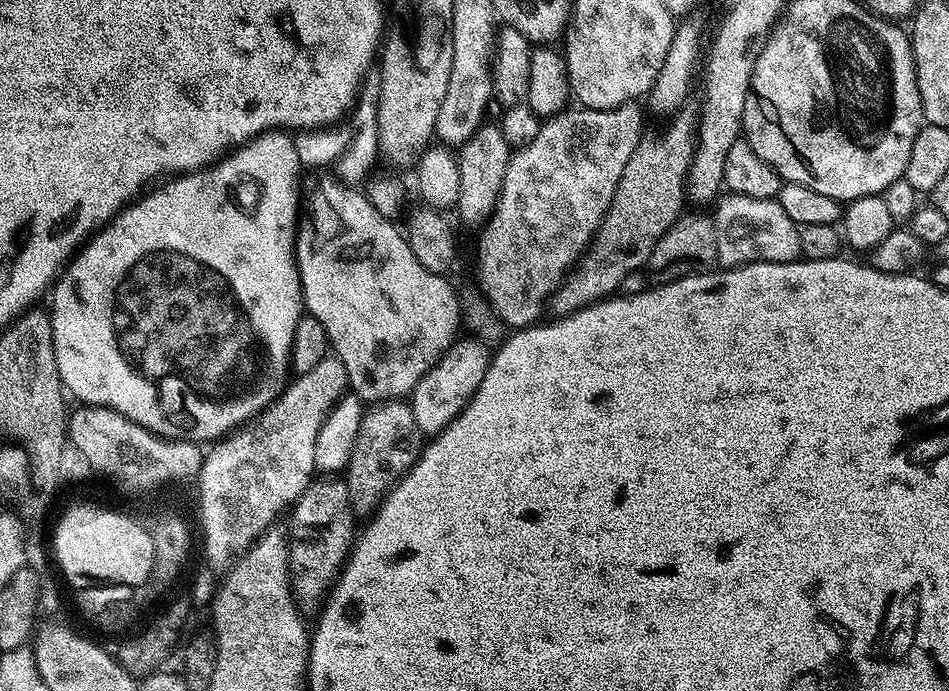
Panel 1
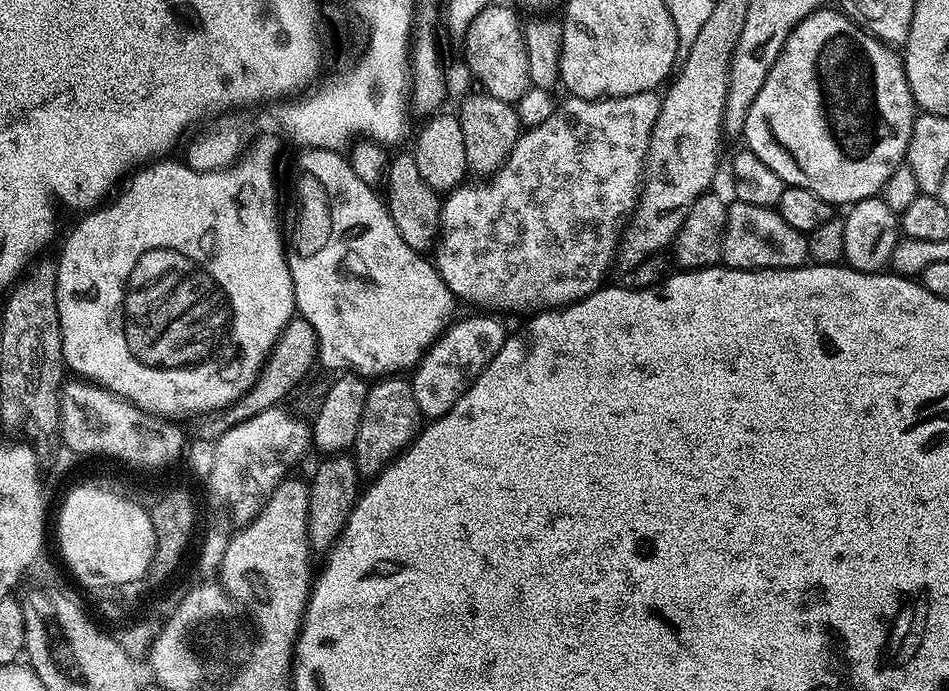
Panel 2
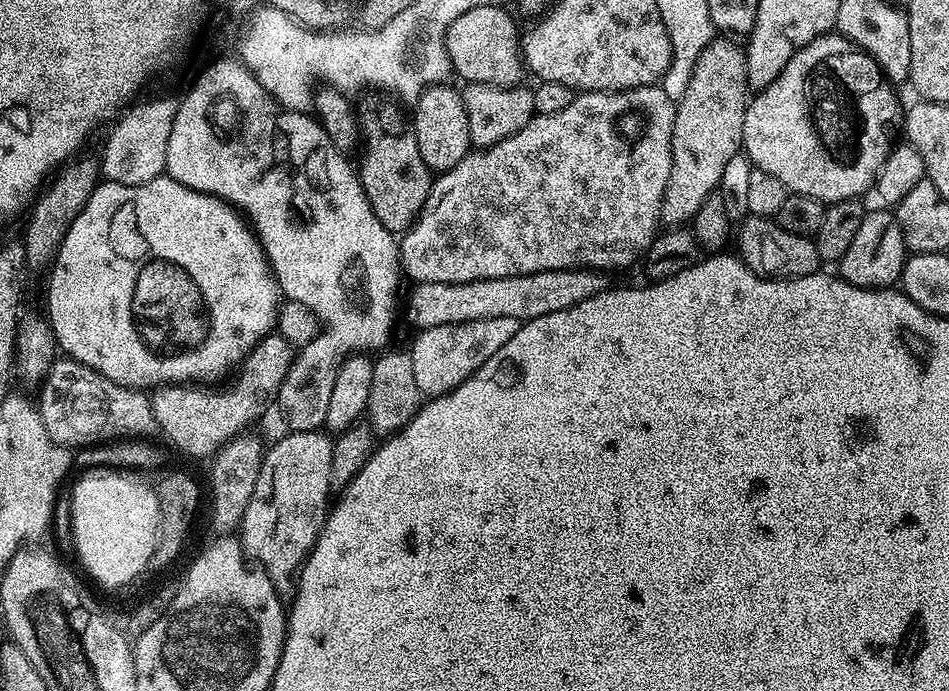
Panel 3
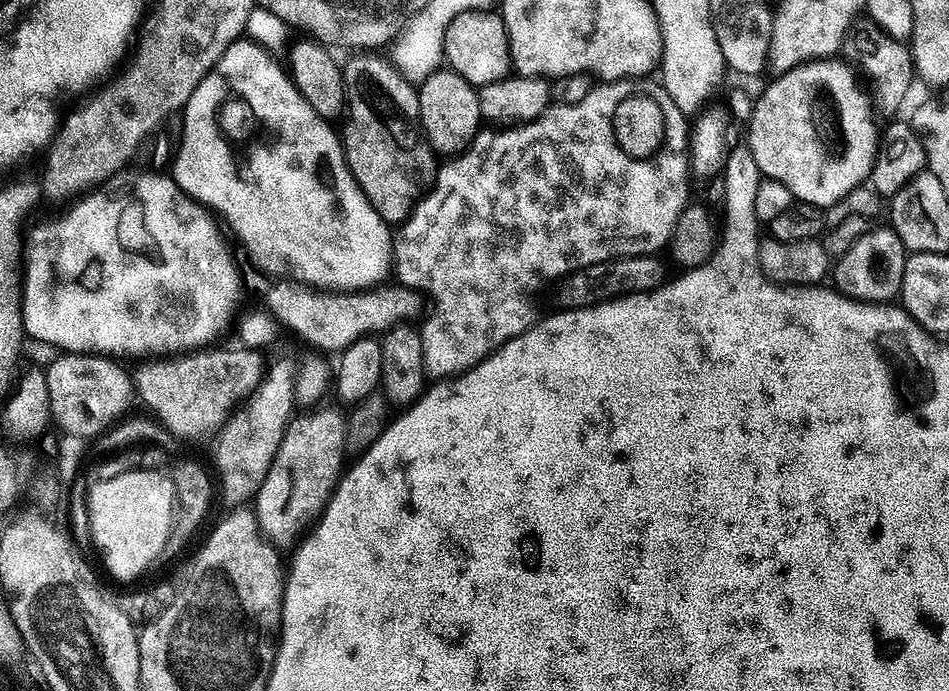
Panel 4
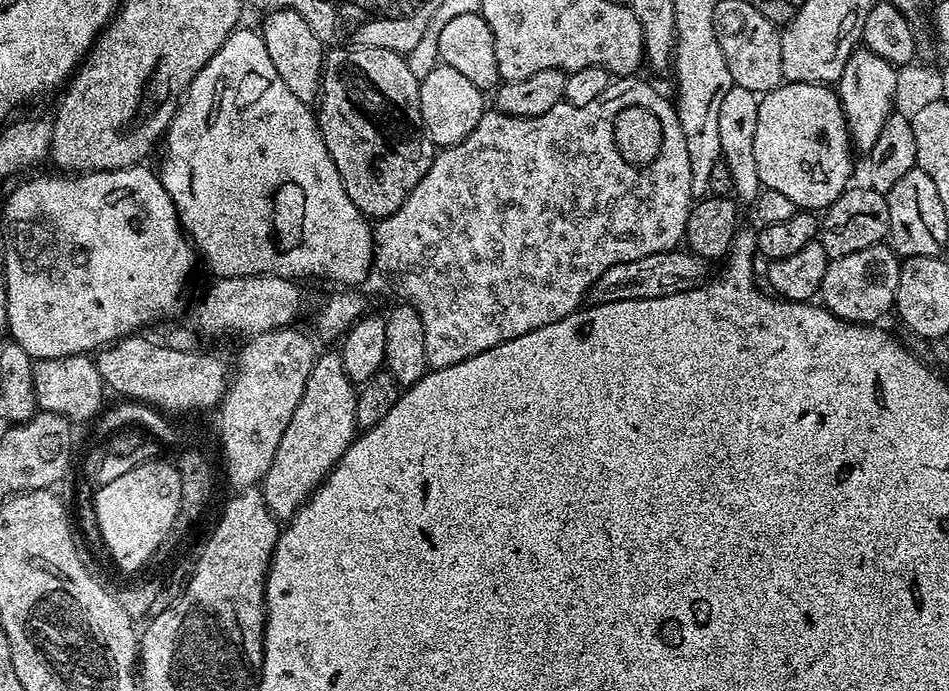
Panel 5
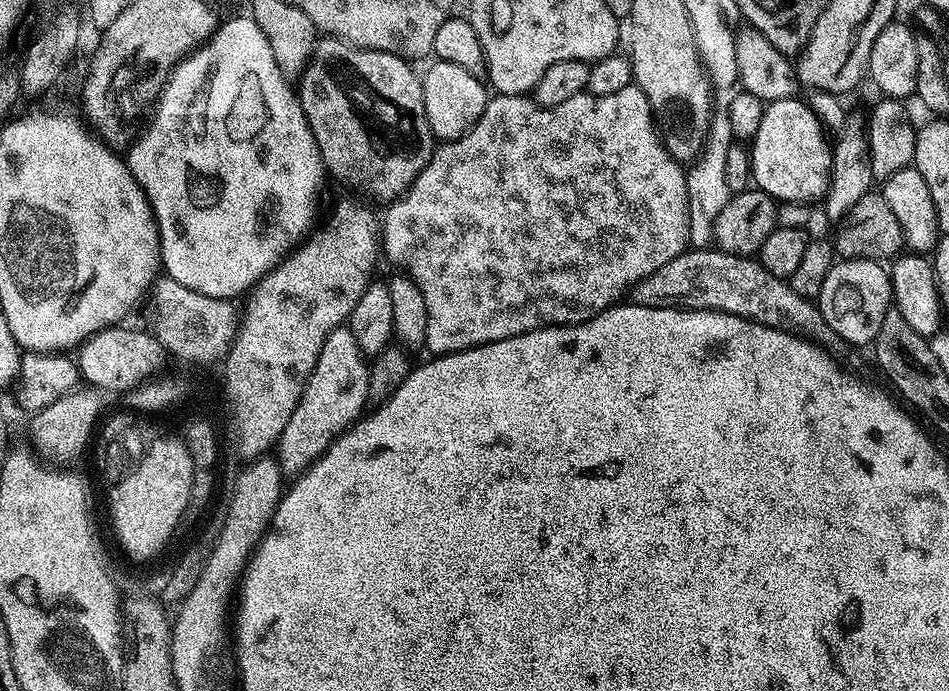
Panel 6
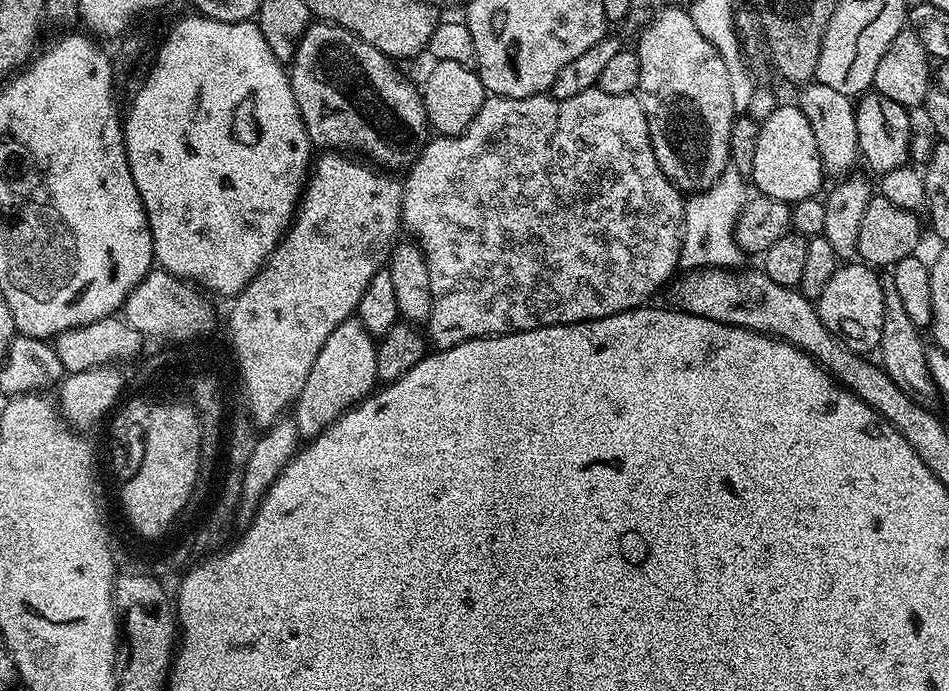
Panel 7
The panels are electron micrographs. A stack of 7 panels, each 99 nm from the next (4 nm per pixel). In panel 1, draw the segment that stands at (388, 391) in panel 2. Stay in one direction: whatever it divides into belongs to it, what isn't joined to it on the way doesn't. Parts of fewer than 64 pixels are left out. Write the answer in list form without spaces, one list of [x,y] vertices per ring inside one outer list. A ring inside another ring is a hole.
[[[407,399],[381,400],[365,411],[362,426],[358,426],[354,451],[350,453],[350,462],[342,476],[357,517],[375,513],[380,501],[416,465],[425,443],[426,437],[418,430],[418,422],[414,422],[414,410]]]

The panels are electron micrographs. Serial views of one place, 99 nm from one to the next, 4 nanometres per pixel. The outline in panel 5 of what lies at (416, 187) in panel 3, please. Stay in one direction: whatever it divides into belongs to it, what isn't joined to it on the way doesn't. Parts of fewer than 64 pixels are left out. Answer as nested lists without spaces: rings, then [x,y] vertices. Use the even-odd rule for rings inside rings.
[[[344,46],[329,47],[324,57],[324,75],[320,78],[318,107],[314,112],[316,125],[320,127],[322,142],[326,142],[326,150],[330,150],[330,158],[334,158],[334,166],[338,166],[338,174],[342,178],[342,186],[346,186],[346,194],[350,194],[350,202],[354,202],[354,206],[358,206],[358,210],[369,218],[392,216],[402,206],[402,202],[406,202],[406,198],[412,195],[414,186],[418,186],[418,182],[422,182],[426,170],[430,170],[432,160],[436,157],[438,149],[436,145],[424,135],[423,131],[421,131],[417,125],[412,124],[411,121],[404,116],[403,109],[394,105],[393,101],[388,99],[388,97],[385,96],[385,93],[379,88],[366,86],[365,81],[360,78],[348,78],[343,82],[338,82],[337,76],[332,73],[332,68],[344,68],[344,64],[352,64],[348,61],[348,56],[344,56]]]

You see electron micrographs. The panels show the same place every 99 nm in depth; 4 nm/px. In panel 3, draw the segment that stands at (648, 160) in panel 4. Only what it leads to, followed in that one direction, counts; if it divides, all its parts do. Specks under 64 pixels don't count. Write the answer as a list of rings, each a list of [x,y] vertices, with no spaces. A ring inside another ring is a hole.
[[[653,86],[650,88],[627,88],[621,92],[582,92],[579,93],[570,102],[570,106],[566,106],[566,110],[558,110],[558,114],[536,114],[530,122],[526,122],[526,126],[522,126],[522,130],[518,130],[510,138],[506,138],[502,142],[498,142],[494,146],[483,150],[469,151],[467,156],[462,158],[462,162],[458,162],[458,166],[454,166],[449,172],[441,172],[432,181],[431,200],[425,204],[423,212],[420,214],[419,220],[399,237],[398,247],[400,249],[400,262],[403,271],[412,279],[412,282],[432,282],[432,281],[446,281],[448,284],[458,282],[462,279],[477,279],[483,280],[484,272],[492,272],[492,264],[524,264],[524,260],[528,260],[528,264],[524,264],[524,268],[536,269],[536,264],[571,264],[573,268],[586,268],[589,270],[607,268],[625,268],[631,269],[643,257],[644,252],[648,249],[649,244],[652,243],[654,237],[657,235],[658,227],[656,228],[656,220],[658,224],[658,217],[662,212],[662,205],[664,203],[664,191],[668,185],[670,178],[670,166],[672,165],[672,151],[670,150],[670,138],[672,137],[672,123],[674,122],[674,114],[676,113],[676,105],[674,100],[665,94],[660,86]],[[592,240],[600,240],[600,248],[604,248],[604,252],[600,253],[600,261],[597,266],[592,263],[596,260],[596,256],[592,256]],[[490,318],[465,324],[434,326],[415,333],[416,348],[412,352],[414,379],[418,381],[421,397],[445,396],[450,390],[462,386],[470,374],[474,374],[510,338],[514,338],[518,321],[514,318]]]

